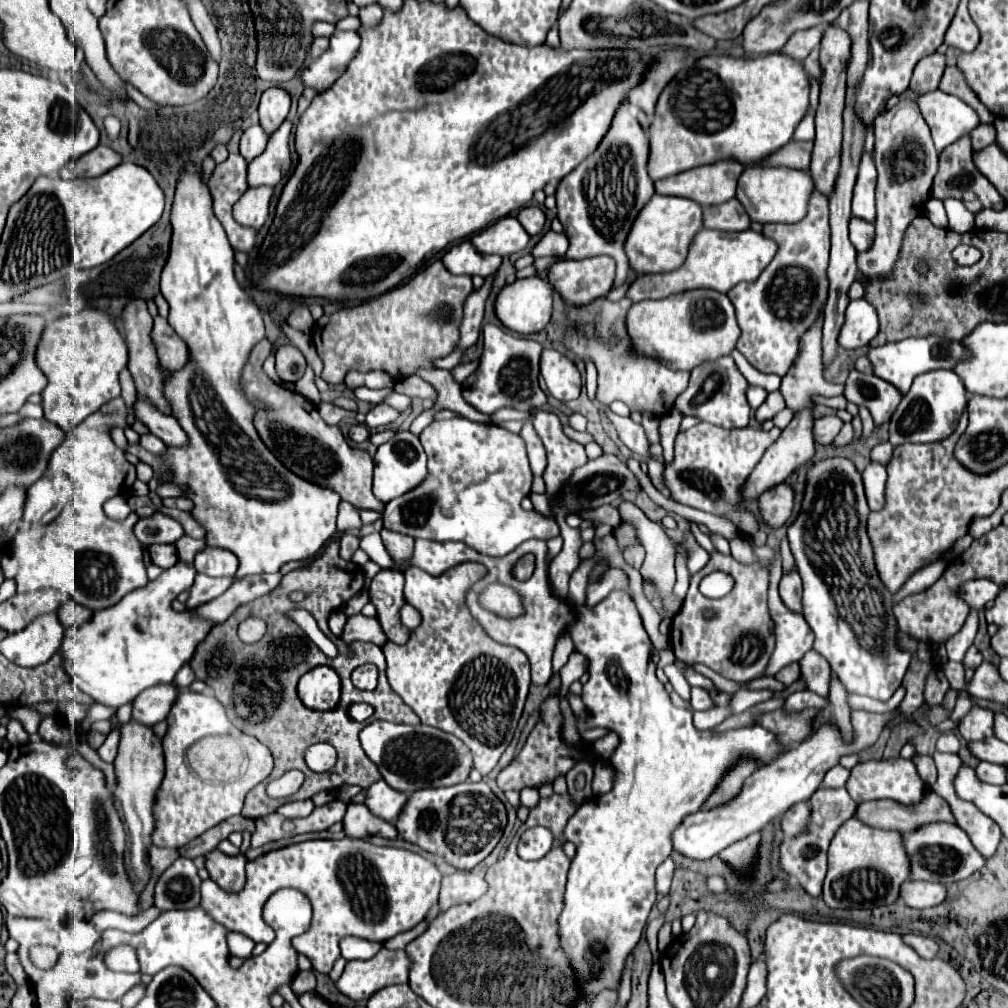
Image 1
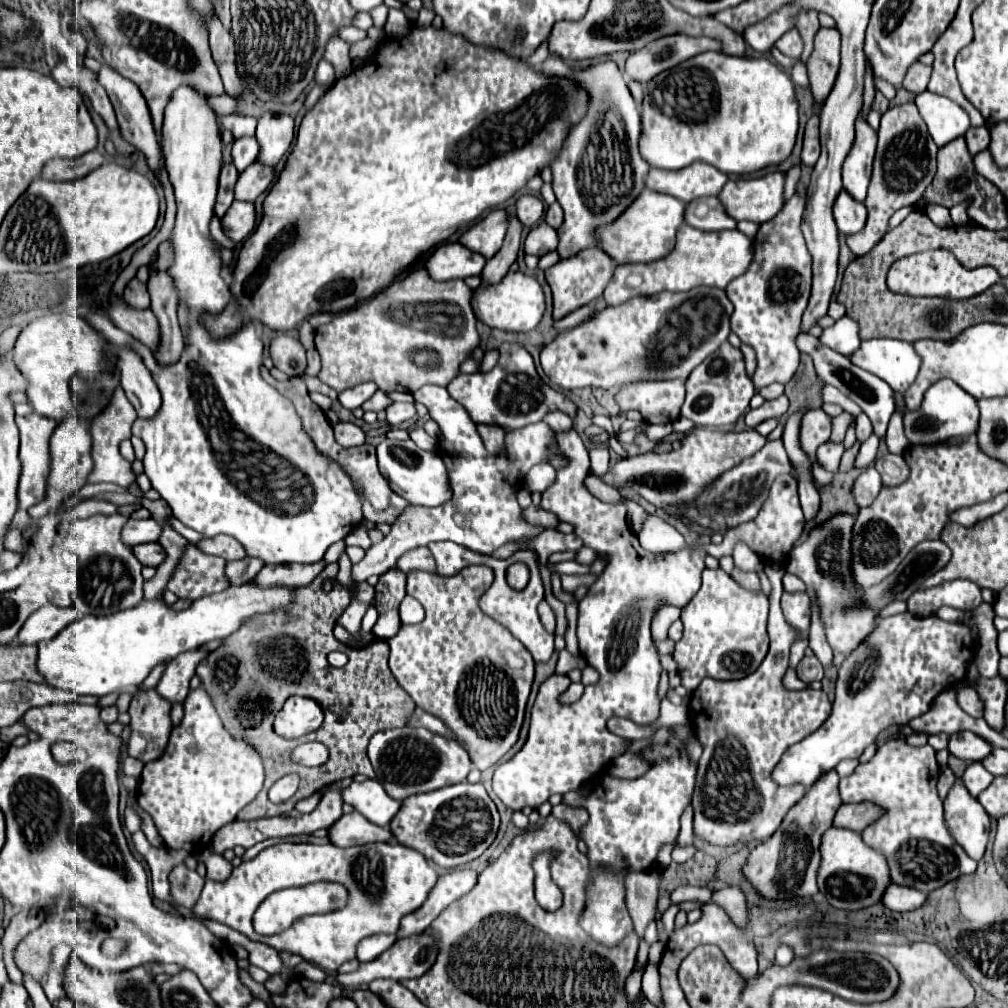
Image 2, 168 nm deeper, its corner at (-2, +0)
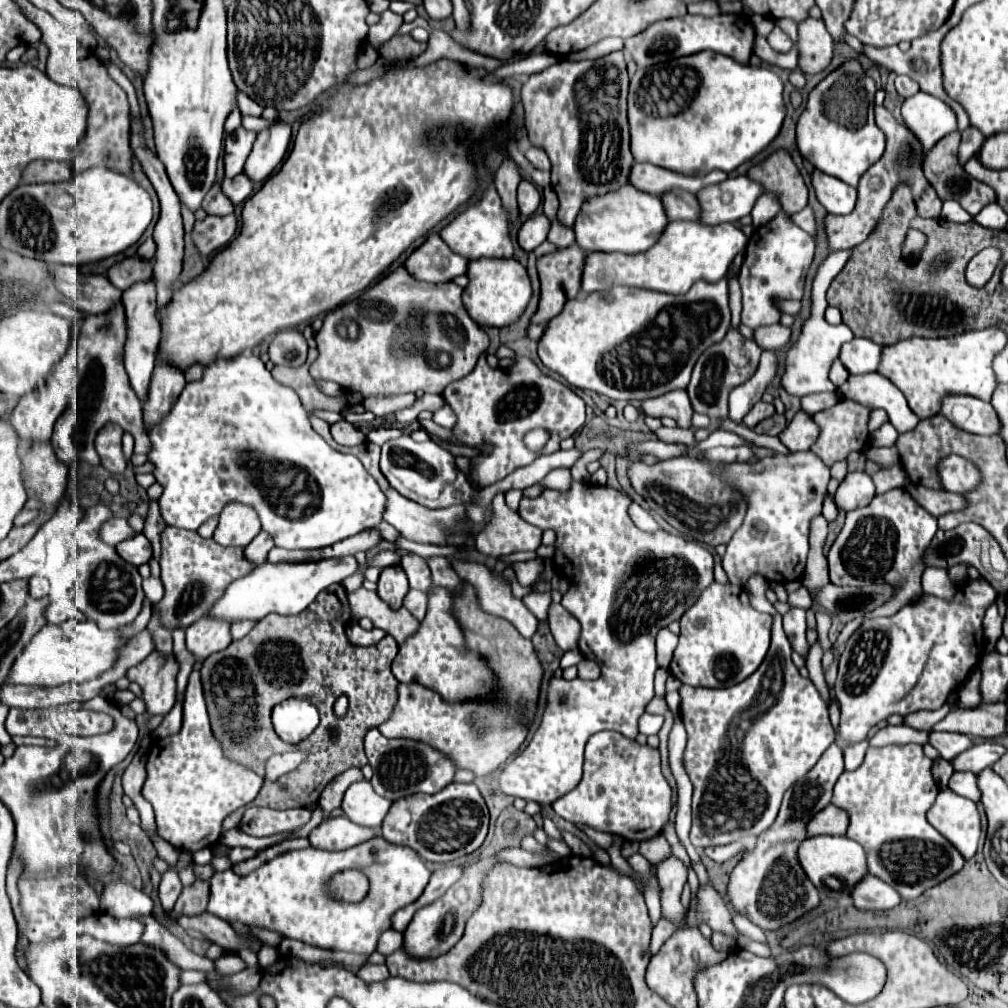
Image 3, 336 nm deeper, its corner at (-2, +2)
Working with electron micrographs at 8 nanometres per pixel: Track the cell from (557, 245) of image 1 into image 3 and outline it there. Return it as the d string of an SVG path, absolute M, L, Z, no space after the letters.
M543 213L531 215L525 223L521 223L521 227L517 231L519 247L525 251L533 251L537 245L541 245L541 241L547 239L549 227L551 227L551 223Z

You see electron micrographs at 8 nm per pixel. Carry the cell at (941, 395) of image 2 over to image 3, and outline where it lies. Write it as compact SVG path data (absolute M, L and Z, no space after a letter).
M947 395L941 413L959 429L975 435L997 435L1001 425L997 411L991 403L967 397L967 395Z

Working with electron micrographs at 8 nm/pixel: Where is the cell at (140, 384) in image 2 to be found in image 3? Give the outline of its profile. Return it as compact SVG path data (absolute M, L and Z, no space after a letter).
M155 277L147 279L147 281L137 281L135 285L131 285L131 289L123 291L123 307L127 313L127 323L129 323L129 331L127 331L127 343L125 343L125 369L131 381L131 387L135 389L135 393L139 395L141 401L145 401L147 397L147 387L149 387L149 379L155 367L155 355L157 355L157 345L159 345L159 321L157 321L157 303L155 303Z

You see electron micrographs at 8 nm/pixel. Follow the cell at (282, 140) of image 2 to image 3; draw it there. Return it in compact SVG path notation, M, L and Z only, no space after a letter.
M287 123L261 131L257 135L251 155L245 161L243 173L253 183L265 181L275 171L275 167L283 161L289 141L291 141L291 125L287 125Z

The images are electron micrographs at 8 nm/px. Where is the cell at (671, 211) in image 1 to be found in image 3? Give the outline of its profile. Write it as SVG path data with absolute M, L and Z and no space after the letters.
M623 185L621 189L609 191L605 195L589 197L583 203L575 219L575 241L585 251L621 251L621 253L641 253L647 251L663 233L667 225L667 215L661 199L635 189L633 185Z

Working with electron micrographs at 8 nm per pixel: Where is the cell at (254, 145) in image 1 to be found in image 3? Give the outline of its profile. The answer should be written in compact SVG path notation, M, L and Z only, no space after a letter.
M243 127L235 129L233 133L227 133L225 137L225 155L223 155L223 165L225 165L225 177L235 177L239 173L243 173L243 165L245 159L251 153L251 147L255 143L257 133L255 131L247 131Z

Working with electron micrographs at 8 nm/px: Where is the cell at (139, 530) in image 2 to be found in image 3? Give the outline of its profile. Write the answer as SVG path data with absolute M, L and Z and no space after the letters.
M111 517L99 529L99 539L109 545L117 545L117 543L125 541L127 537L133 537L133 529L127 525L127 519Z

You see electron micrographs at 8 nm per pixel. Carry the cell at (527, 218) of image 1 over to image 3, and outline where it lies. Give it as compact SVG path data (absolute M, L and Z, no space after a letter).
M523 179L519 183L519 189L517 189L517 203L519 203L519 213L523 219L527 219L529 215L535 213L535 209L539 207L541 203L541 195L537 191L537 187L529 181L529 179Z

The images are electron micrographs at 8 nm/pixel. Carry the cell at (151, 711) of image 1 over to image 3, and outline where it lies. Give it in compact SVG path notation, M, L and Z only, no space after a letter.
M205 617L187 627L187 649L201 661L215 651L227 649L231 641L231 623L221 619Z

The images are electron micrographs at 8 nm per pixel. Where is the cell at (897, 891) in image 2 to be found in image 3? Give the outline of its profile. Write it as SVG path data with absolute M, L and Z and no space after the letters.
M865 875L851 891L853 905L857 909L871 909L871 911L887 911L901 903L899 893L885 881L873 875Z

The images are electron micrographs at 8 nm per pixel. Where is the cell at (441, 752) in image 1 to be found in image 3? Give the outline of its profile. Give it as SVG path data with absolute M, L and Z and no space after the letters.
M369 729L365 735L365 755L373 767L373 789L381 797L391 801L413 795L413 793L435 793L453 781L455 765L447 761L441 753L435 753L429 745L407 741L407 739L387 739L377 729Z

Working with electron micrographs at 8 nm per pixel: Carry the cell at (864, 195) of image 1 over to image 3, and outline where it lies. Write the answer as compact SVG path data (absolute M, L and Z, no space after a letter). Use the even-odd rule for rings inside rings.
M849 57L809 93L805 111L797 121L797 147L801 155L811 161L813 167L853 187L857 187L861 173L867 171L885 149L885 135L873 121L875 91L873 77L857 59ZM839 121L847 121L847 125Z

